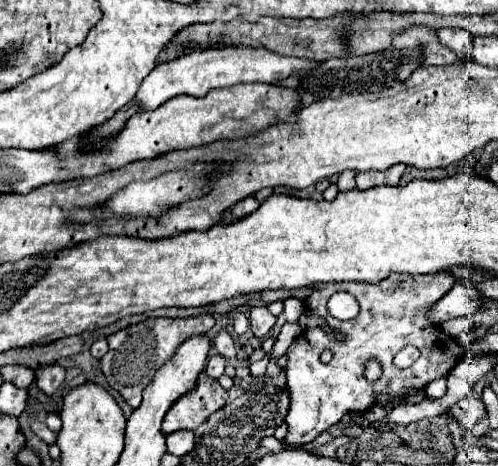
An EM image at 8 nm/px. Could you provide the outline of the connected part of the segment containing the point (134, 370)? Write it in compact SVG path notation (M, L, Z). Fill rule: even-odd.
M211 314L193 316L193 318L185 318L185 320L153 318L153 320L145 320L145 322L127 326L125 330L119 330L107 338L109 352L101 358L103 376L107 378L109 386L113 390L117 390L123 396L123 400L135 410L141 404L143 388L153 380L155 370L161 368L163 362L167 362L173 356L177 346L193 334L207 334L213 326L215 326L215 318Z

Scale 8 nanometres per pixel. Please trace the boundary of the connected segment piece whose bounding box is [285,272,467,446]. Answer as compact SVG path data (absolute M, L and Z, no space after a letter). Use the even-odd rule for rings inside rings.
M439 272L439 274L421 274L421 276L411 276L411 274L391 274L389 278L377 282L377 284L317 284L317 294L311 294L307 298L307 310L323 316L327 320L327 326L331 328L331 334L325 332L323 328L309 328L305 330L289 348L289 360L287 360L287 386L291 390L291 408L289 414L285 418L287 424L287 436L285 436L285 444L287 446L305 446L309 442L313 442L321 432L325 432L327 428L331 428L333 424L337 424L341 420L343 414L347 412L363 412L371 406L375 406L375 394L379 392L387 392L393 398L401 396L407 388L425 388L431 380L447 376L449 370L461 362L467 354L461 354L461 346L457 346L455 338L449 338L447 334L441 334L441 330L429 322L425 322L425 314L423 308L437 302L437 298L441 298L451 286L455 284L455 278L451 274ZM335 292L349 292L359 300L361 312L357 318L353 320L337 320L331 318L329 310L327 310L327 300L331 294ZM335 334L343 334L343 340L337 340ZM407 344L413 344L419 348L421 356L405 370L397 368L393 364L393 356ZM329 348L333 352L333 360L329 364L323 364L319 360L321 352ZM377 358L383 366L383 374L377 382L367 382L363 378L363 366L367 360Z

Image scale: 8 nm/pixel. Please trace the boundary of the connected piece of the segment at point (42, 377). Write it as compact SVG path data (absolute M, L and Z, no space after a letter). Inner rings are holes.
M49 364L49 366L37 368L35 380L37 380L37 386L51 396L53 392L57 392L61 382L65 380L65 368L59 366L59 364Z

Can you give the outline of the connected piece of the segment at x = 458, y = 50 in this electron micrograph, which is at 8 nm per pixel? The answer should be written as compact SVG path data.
M439 28L437 36L439 36L443 46L451 48L459 56L461 62L465 62L469 58L473 36L467 30L461 30L461 28Z

